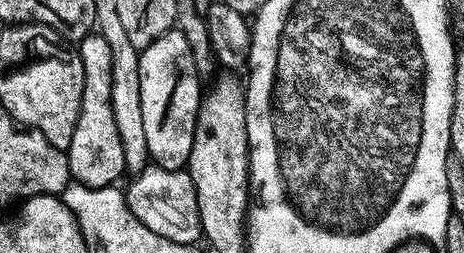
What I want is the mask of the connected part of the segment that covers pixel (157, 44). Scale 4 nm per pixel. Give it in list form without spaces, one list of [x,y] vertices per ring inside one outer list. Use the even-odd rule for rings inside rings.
[[[178,28],[169,29],[138,54],[140,115],[144,115],[144,139],[155,166],[185,170],[192,155],[192,139],[198,108],[204,96],[203,78],[192,59],[192,47]]]

